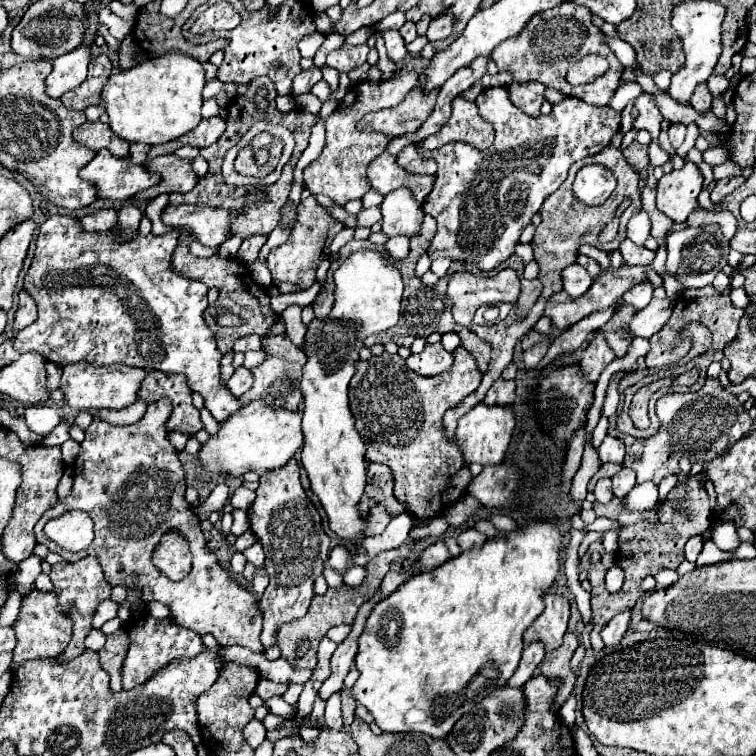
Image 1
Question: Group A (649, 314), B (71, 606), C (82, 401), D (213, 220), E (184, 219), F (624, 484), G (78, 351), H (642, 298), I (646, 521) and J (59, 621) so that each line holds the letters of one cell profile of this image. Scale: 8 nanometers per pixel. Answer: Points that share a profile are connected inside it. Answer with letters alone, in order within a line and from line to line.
A
B
C
D E
F
G
H
I
J

